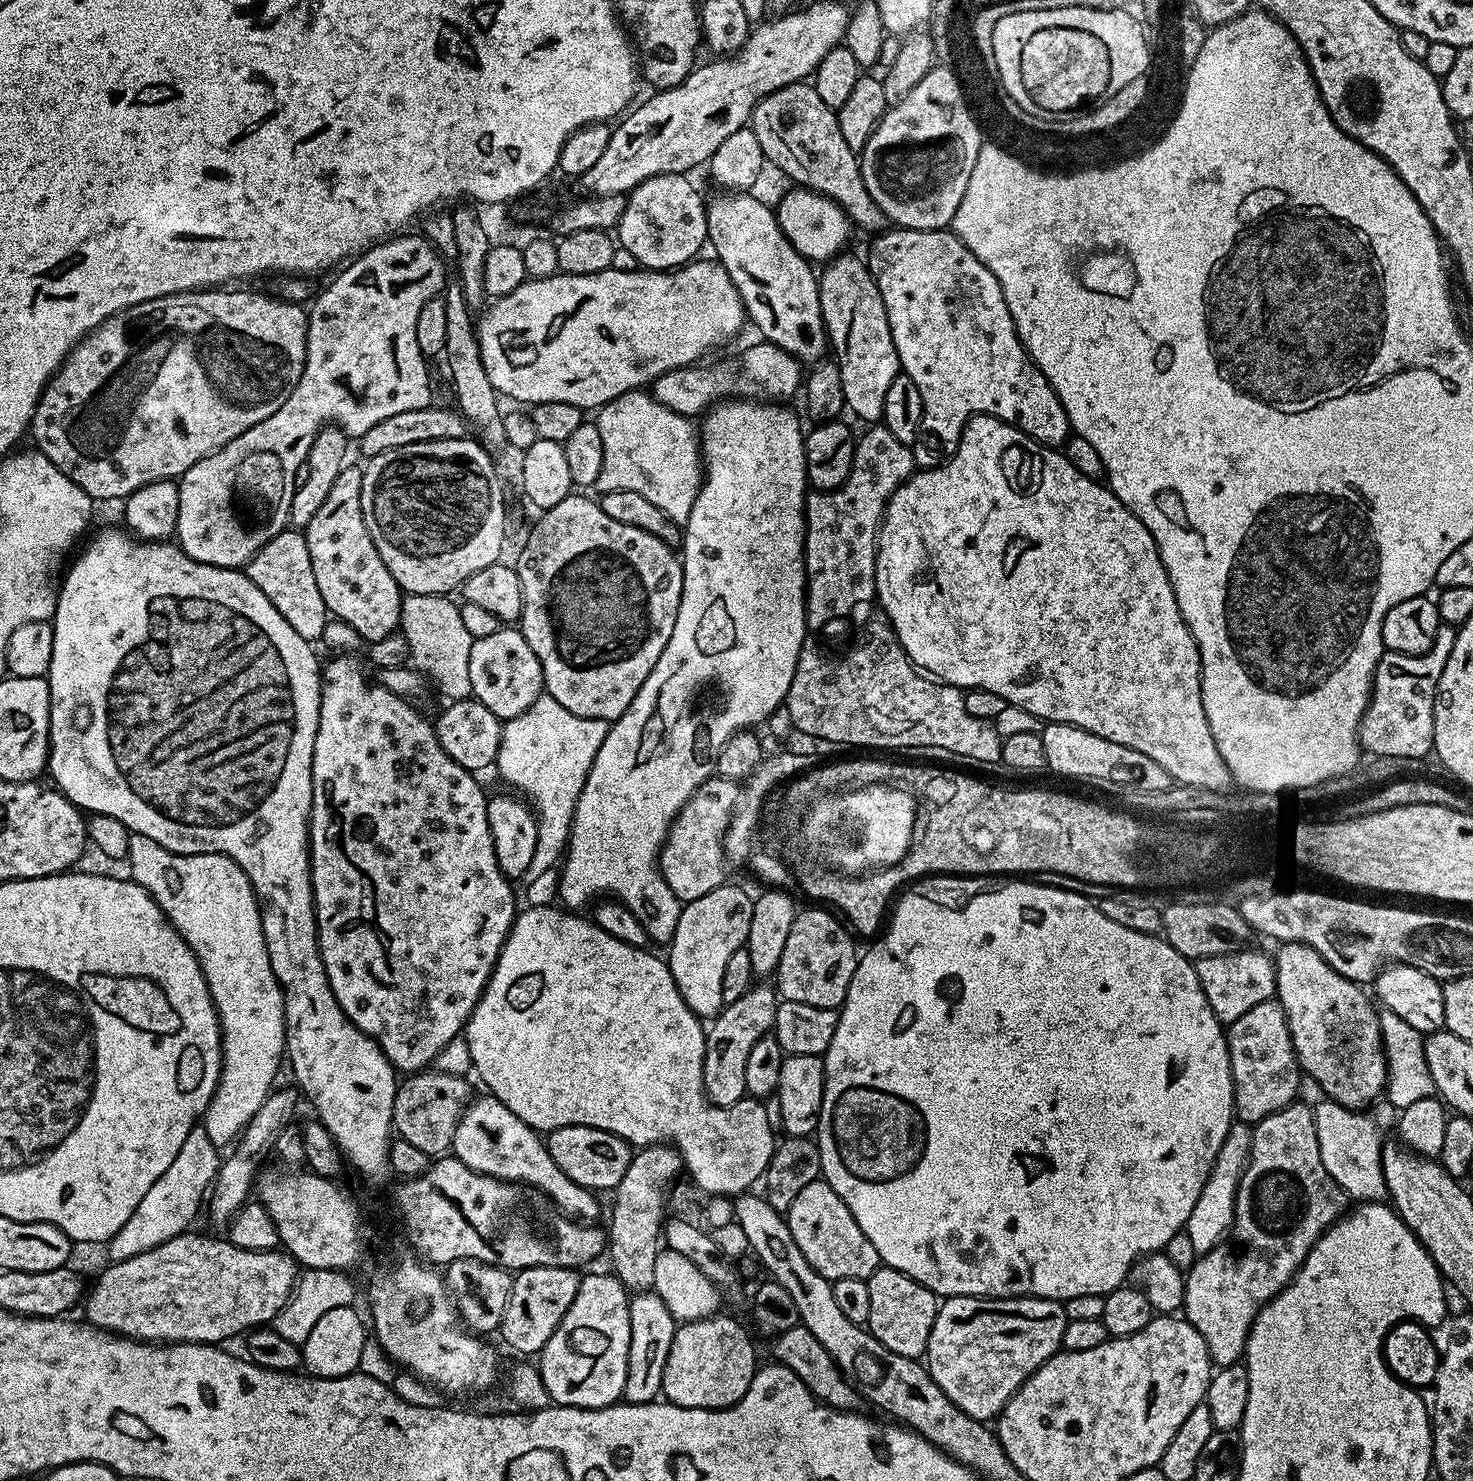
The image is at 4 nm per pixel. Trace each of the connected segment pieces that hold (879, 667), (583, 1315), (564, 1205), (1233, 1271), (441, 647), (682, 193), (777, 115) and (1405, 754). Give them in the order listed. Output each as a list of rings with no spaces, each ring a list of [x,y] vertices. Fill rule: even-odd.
[[[883,619],[880,620],[870,621],[857,634],[856,641],[849,646],[848,652],[842,653],[841,656],[827,656],[818,645],[812,644],[812,642],[805,643],[804,647],[800,649],[800,657],[796,663],[794,678],[790,682],[790,690],[788,691],[788,699],[786,701],[786,710],[792,719],[793,729],[805,731],[807,734],[816,734],[821,738],[830,738],[833,742],[844,743],[852,748],[905,748],[905,750],[911,750],[914,747],[942,746],[943,749],[952,750],[955,754],[970,755],[972,758],[976,758],[980,766],[985,766],[988,763],[1001,763],[1002,738],[996,732],[995,723],[982,718],[974,718],[974,714],[968,713],[966,711],[966,702],[964,701],[964,692],[961,689],[956,688],[952,684],[937,682],[927,675],[921,674],[916,665],[908,659],[908,655],[904,653],[904,648],[901,644],[896,641],[896,634],[892,631],[891,624]]]
[[[592,1272],[581,1279],[578,1294],[570,1304],[570,1310],[566,1310],[566,1318],[558,1322],[558,1330],[550,1334],[550,1342],[546,1342],[546,1346],[538,1353],[541,1380],[553,1405],[566,1408],[609,1408],[623,1397],[630,1358],[630,1293],[615,1274],[605,1272]]]
[[[483,1094],[471,1101],[464,1113],[460,1115],[458,1126],[454,1130],[451,1151],[457,1160],[461,1160],[466,1166],[470,1166],[472,1172],[493,1176],[499,1180],[509,1180],[512,1184],[526,1184],[529,1188],[537,1188],[539,1192],[544,1192],[552,1199],[552,1203],[568,1217],[569,1220],[577,1222],[596,1222],[600,1216],[600,1204],[596,1201],[595,1191],[578,1186],[562,1170],[558,1170],[558,1162],[550,1158],[547,1143],[542,1139],[541,1133],[535,1132],[518,1114],[506,1110],[502,1102],[491,1094]]]
[[[1293,1102],[1282,1110],[1262,1118],[1252,1128],[1252,1149],[1248,1165],[1236,1191],[1234,1218],[1230,1229],[1230,1241],[1221,1242],[1209,1252],[1203,1253],[1187,1269],[1184,1281],[1183,1319],[1189,1320],[1202,1334],[1213,1365],[1225,1368],[1237,1363],[1244,1356],[1248,1335],[1260,1309],[1292,1283],[1292,1277],[1304,1264],[1305,1258],[1316,1244],[1318,1237],[1331,1228],[1349,1207],[1349,1197],[1330,1178],[1326,1166],[1322,1166],[1322,1154],[1318,1150],[1316,1113],[1311,1107]]]
[[[407,593],[401,599],[400,623],[407,638],[409,659],[413,667],[436,684],[449,701],[471,697],[469,686],[469,650],[473,638],[463,625],[459,605],[449,597],[414,595]]]
[[[678,172],[658,174],[627,193],[625,210],[614,232],[619,247],[630,250],[641,269],[675,270],[697,259],[700,247],[709,243],[706,200],[688,179]]]
[[[811,83],[791,84],[764,96],[756,103],[750,127],[758,138],[765,161],[782,175],[789,176],[793,185],[828,196],[844,209],[855,227],[857,224],[871,234],[885,227],[883,210],[870,198],[870,190],[866,190],[866,182],[862,182],[858,153],[846,146],[837,113],[818,98],[818,90]]]
[[[1441,627],[1434,646],[1421,656],[1407,656],[1385,651],[1372,675],[1372,695],[1360,720],[1360,746],[1365,753],[1401,756],[1406,759],[1424,758],[1433,751],[1434,702],[1446,658],[1456,641],[1457,629]]]

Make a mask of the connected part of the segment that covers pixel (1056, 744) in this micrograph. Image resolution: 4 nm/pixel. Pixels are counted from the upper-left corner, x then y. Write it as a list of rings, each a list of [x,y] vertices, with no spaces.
[[[1045,723],[1042,746],[1046,746],[1047,771],[1060,776],[1073,776],[1076,780],[1093,780],[1096,784],[1113,784],[1119,790],[1166,790],[1174,784],[1172,776],[1146,754],[1110,742],[1098,734],[1090,734],[1073,724]]]

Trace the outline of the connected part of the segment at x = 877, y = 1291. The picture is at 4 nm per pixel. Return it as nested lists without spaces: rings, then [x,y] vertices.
[[[887,1266],[876,1269],[873,1276],[869,1276],[870,1314],[866,1325],[872,1337],[882,1346],[894,1350],[894,1354],[920,1358],[927,1353],[930,1330],[934,1326],[938,1297],[926,1286],[911,1280],[906,1274]]]

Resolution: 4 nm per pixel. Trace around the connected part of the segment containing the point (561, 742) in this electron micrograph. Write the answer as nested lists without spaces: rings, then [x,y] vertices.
[[[542,694],[534,706],[522,714],[503,721],[495,771],[500,771],[501,778],[513,784],[517,793],[525,792],[520,794],[527,797],[538,817],[538,847],[530,866],[526,866],[523,883],[532,884],[542,879],[552,867],[555,869],[561,863],[561,849],[568,843],[578,794],[582,794],[590,766],[602,742],[606,742],[609,727],[607,720],[578,718],[570,714],[566,706],[554,702],[547,694]]]

